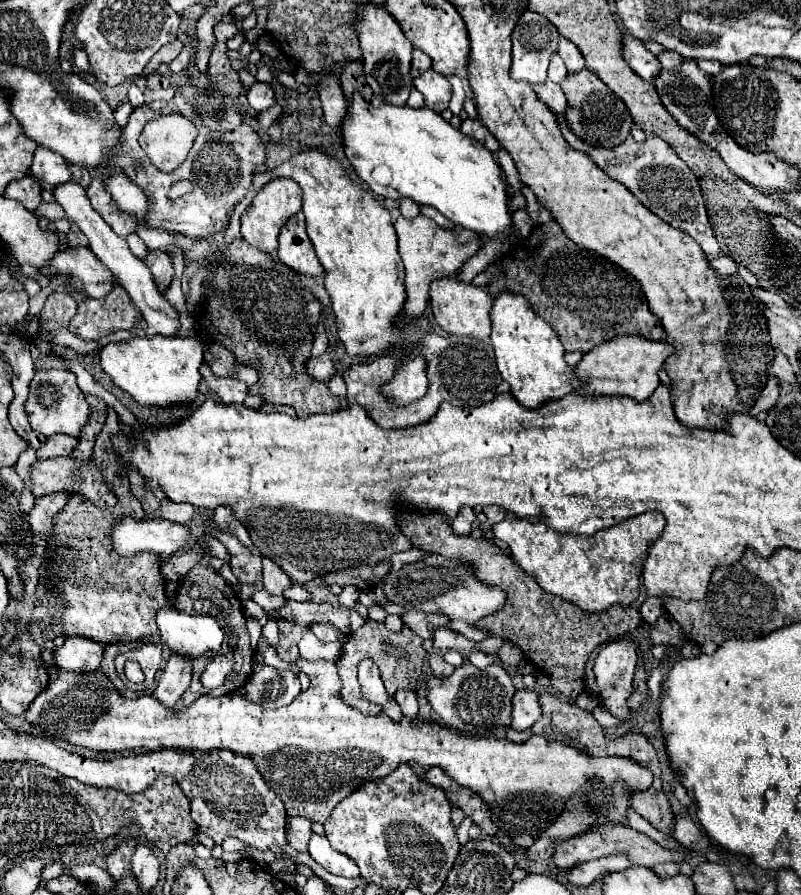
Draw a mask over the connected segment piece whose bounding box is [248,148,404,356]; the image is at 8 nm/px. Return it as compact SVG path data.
M320 148L296 152L278 168L258 174L248 200L274 178L292 178L304 192L302 212L306 216L308 236L326 270L324 286L330 294L338 338L344 342L346 352L352 356L390 352L390 346L402 338L402 330L394 326L394 318L404 304L404 266L398 256L398 236L390 212L372 192L346 176L336 156Z

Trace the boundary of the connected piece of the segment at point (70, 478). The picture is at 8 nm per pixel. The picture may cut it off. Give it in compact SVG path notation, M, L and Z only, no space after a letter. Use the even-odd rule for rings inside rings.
M46 458L46 460L36 460L30 468L30 490L36 498L46 496L50 492L58 490L68 490L68 492L80 492L86 500L90 500L96 506L114 506L116 496L114 492L106 486L100 470L92 468L90 464L84 464L88 470L78 470L78 464L72 458Z

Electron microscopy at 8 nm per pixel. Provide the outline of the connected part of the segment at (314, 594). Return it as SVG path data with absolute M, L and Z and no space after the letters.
M322 578L304 584L304 588L308 588L312 602L330 602L332 606L338 606L338 604L340 604L340 602L338 602L338 596L334 596L334 594L328 592L328 586L324 584Z

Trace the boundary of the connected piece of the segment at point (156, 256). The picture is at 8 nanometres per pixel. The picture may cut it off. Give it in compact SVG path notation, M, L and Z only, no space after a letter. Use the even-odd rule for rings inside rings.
M148 252L148 256L144 258L144 262L152 268L152 276L156 280L156 286L164 292L170 282L172 282L172 276L174 276L174 266L172 266L172 260L166 252Z

